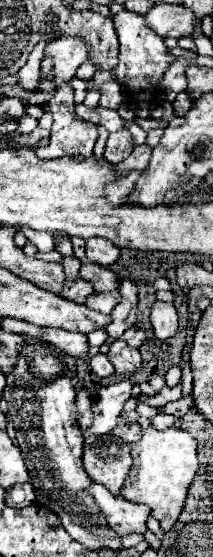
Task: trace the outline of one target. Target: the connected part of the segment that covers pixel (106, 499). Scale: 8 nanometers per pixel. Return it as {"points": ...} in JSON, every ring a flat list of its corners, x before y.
{"points":[[92,482,84,492,94,498,102,516,106,518,108,526,114,532,118,534,130,534,130,532,144,534,146,532,146,520,150,516,148,506,128,502,120,496,116,498,104,484,98,484,98,482]]}

